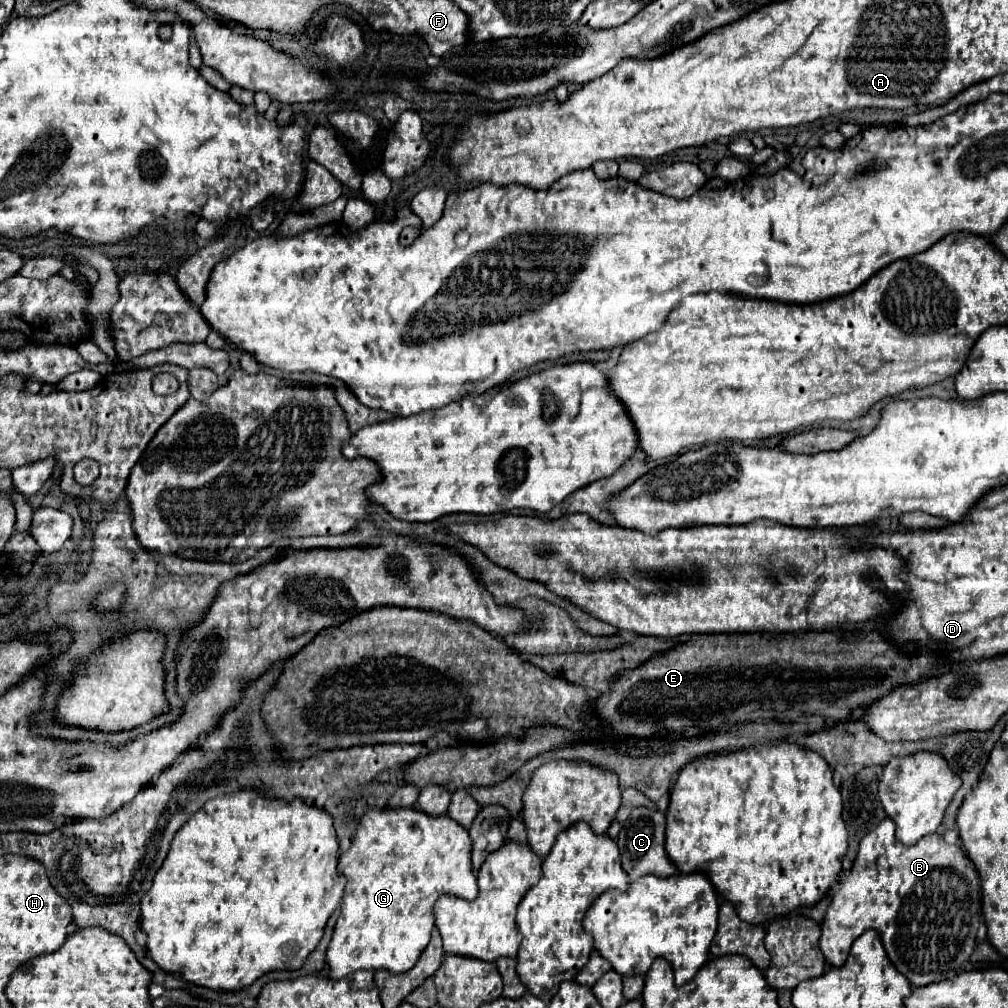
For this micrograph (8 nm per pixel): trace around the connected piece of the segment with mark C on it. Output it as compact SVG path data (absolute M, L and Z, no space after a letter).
M635 808L617 836L617 848L621 854L623 870L627 872L631 882L635 882L637 878L641 878L645 874L673 876L677 872L677 868L671 864L671 860L667 858L667 852L665 852L665 814L659 810Z

